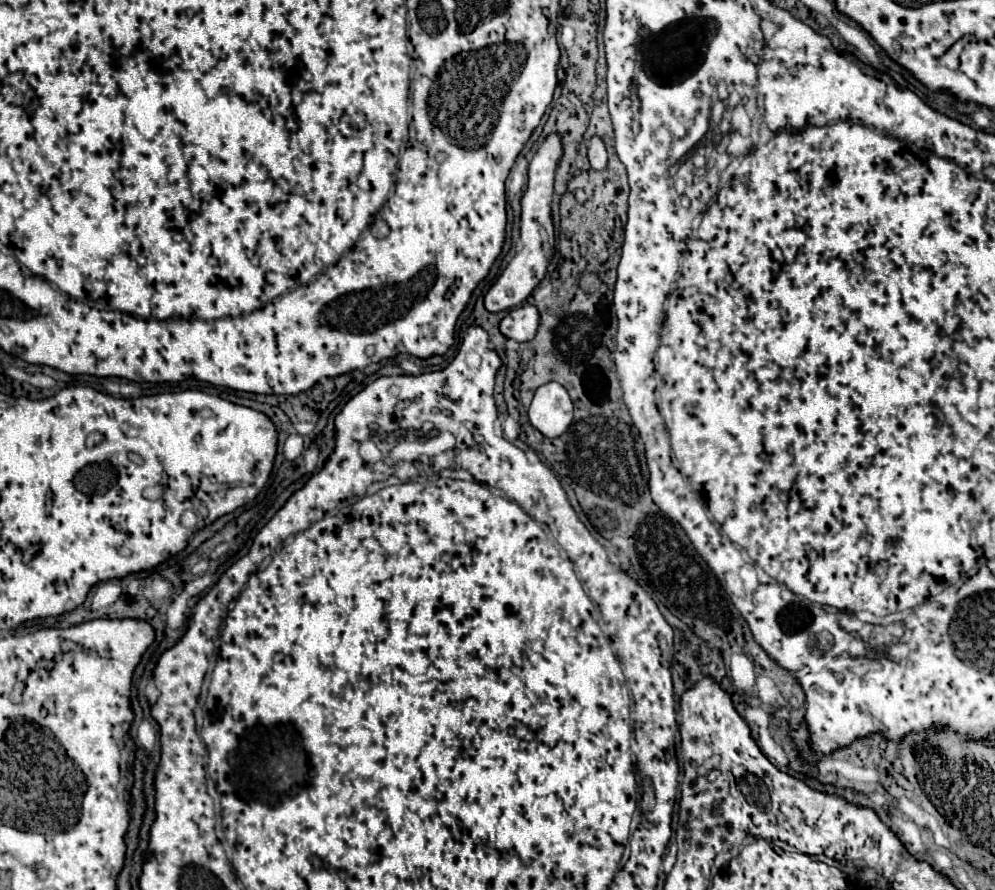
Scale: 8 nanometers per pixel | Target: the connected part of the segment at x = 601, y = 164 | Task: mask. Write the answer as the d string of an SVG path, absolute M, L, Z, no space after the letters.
M590 137L588 141L588 161L590 161L590 167L594 171L600 171L600 169L606 169L606 163L608 163L608 153L606 153L606 147L602 143L600 137Z

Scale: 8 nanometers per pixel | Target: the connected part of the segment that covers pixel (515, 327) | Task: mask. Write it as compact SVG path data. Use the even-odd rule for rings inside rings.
M522 305L512 311L500 321L500 333L506 339L514 339L518 343L530 341L538 329L538 311L532 305Z

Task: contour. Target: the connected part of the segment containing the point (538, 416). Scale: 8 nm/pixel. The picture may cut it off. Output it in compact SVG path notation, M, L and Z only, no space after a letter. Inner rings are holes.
M556 381L538 387L532 405L528 409L530 423L544 437L560 437L572 423L572 413L574 413L572 399L568 391Z

